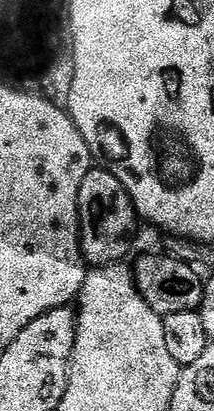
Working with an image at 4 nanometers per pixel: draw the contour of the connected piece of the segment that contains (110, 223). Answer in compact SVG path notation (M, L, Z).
M92 167L85 175L79 192L79 238L83 248L83 260L88 266L118 265L126 262L127 252L135 241L135 205L129 199L129 191L121 187L121 179L108 169Z

